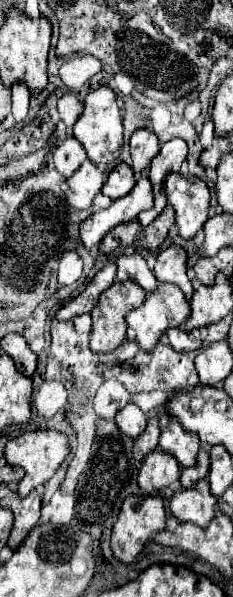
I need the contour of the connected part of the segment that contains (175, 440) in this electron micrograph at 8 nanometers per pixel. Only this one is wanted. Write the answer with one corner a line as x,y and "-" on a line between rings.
171,420
161,430
159,446
165,452
173,454
183,468
195,466
195,458
197,458
197,452
199,452
199,438
193,432
187,432
177,420

